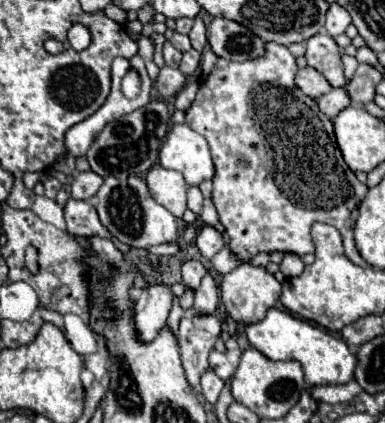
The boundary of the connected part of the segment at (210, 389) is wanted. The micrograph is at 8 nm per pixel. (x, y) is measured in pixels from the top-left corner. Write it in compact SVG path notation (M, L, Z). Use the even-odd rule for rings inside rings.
M208 368L202 378L200 378L200 386L202 386L202 394L204 398L210 402L210 404L216 404L218 396L220 396L220 390L224 388L224 380L220 380L212 368Z

